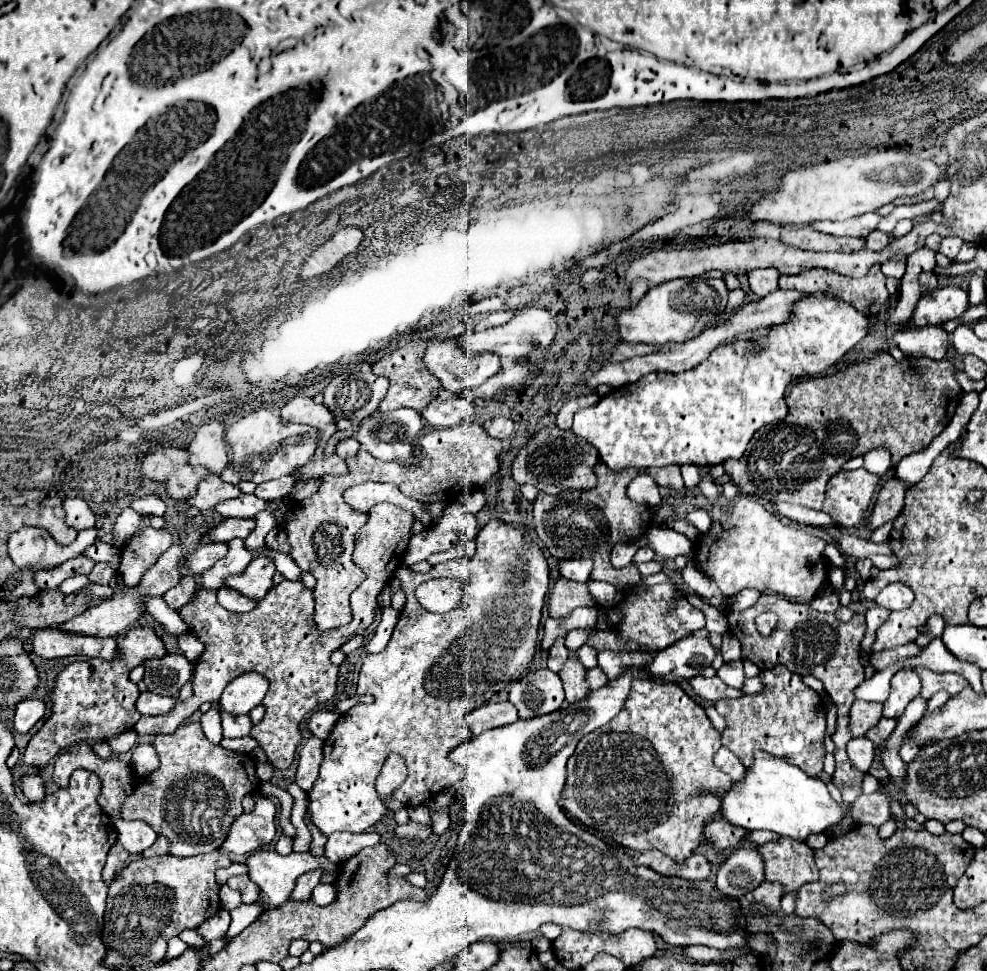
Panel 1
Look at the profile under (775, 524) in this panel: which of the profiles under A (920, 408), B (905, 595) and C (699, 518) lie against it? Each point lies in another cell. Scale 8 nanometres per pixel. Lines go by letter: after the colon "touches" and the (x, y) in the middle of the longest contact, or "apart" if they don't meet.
A: touches (751, 497)
B: apart
C: touches (709, 521)

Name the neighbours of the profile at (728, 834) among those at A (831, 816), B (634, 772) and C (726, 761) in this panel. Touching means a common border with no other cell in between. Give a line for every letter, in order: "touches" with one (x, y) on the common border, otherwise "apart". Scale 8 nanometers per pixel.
A: touches (736, 825)
B: touches (708, 822)
C: apart

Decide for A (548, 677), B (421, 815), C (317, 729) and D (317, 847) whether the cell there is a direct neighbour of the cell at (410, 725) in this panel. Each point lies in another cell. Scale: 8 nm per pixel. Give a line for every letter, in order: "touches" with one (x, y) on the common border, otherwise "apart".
A: touches (518, 679)
B: touches (415, 806)
C: touches (333, 727)
D: touches (315, 826)

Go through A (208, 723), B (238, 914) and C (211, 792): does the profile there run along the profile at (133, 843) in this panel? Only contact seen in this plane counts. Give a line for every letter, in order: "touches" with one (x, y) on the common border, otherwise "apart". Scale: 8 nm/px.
A: apart
B: apart
C: touches (144, 821)

